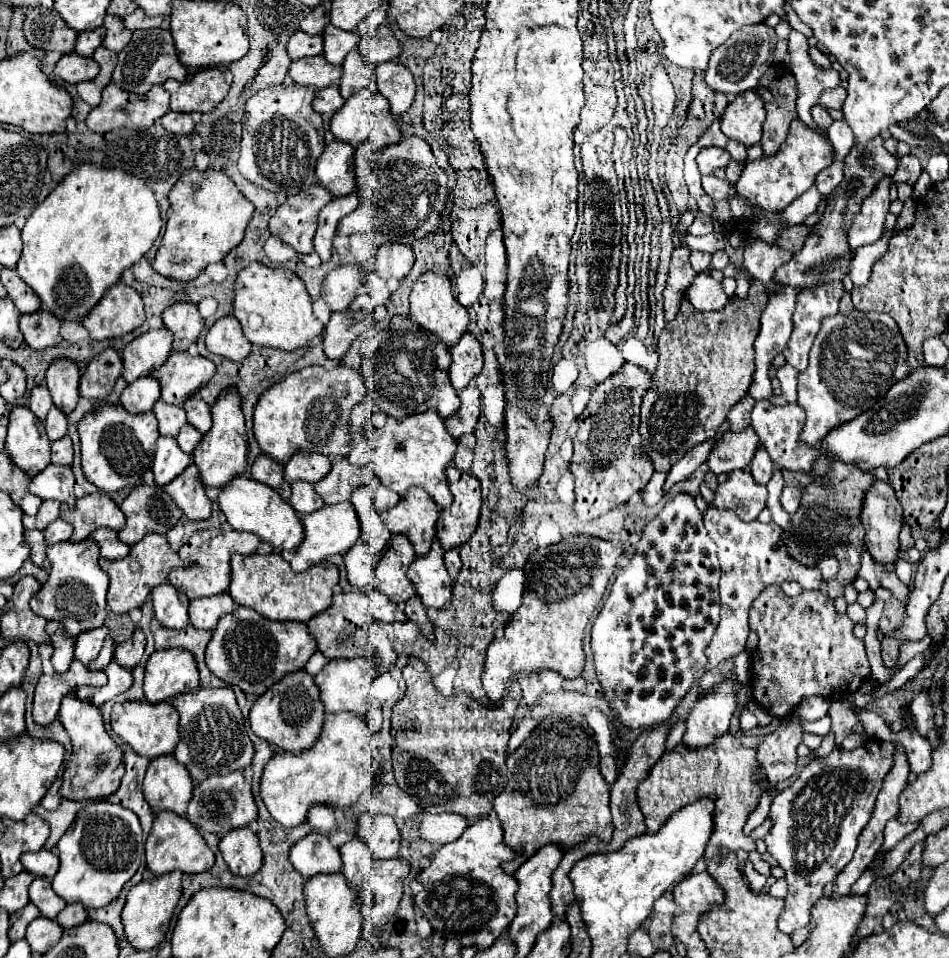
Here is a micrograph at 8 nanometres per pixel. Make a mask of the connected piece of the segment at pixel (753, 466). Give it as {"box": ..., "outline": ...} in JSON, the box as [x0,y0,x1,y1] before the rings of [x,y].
{"box":[749,446,773,486],"outline":[[[761,446],[761,448],[757,450],[757,454],[753,456],[753,460],[751,460],[751,464],[749,464],[749,472],[751,472],[753,480],[755,480],[757,484],[761,484],[761,486],[765,486],[765,484],[771,480],[773,462],[771,462],[771,458],[769,458],[769,454],[767,454],[767,450],[765,450],[763,446]]]}

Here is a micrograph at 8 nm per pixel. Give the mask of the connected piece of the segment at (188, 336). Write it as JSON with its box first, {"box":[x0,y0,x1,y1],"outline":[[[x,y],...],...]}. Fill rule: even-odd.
{"box":[163,302,203,350],"outline":[[[179,302],[165,310],[163,324],[173,334],[173,350],[187,350],[203,330],[203,318],[195,304]]]}

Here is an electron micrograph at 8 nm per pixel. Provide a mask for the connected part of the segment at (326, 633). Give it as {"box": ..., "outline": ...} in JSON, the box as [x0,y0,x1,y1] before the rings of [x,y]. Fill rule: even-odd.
{"box":[307,592,375,658],"outline":[[[349,592],[349,594],[335,594],[331,608],[327,608],[323,614],[317,614],[307,622],[309,634],[315,638],[317,648],[329,658],[357,658],[357,656],[369,656],[373,652],[373,646],[369,644],[369,630],[375,622],[371,616],[363,616],[361,608],[369,608],[367,594],[365,592]]]}

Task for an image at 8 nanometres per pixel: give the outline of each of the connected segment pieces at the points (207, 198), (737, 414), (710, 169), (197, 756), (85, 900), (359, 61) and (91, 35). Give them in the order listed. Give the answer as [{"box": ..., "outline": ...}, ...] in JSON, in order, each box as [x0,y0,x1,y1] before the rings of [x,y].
[{"box":[153,170,253,282],"outline":[[[187,170],[169,192],[171,214],[165,236],[157,250],[153,268],[165,278],[177,282],[193,280],[213,262],[221,262],[241,244],[243,232],[253,216],[253,204],[237,190],[233,180],[217,170]]]},{"box":[727,396,753,432],"outline":[[[745,396],[739,400],[739,404],[729,412],[727,416],[727,422],[729,422],[729,430],[731,432],[741,432],[745,430],[747,424],[751,424],[751,408],[753,408],[753,398],[751,396]]]},{"box":[697,146,731,174],"outline":[[[709,146],[709,148],[703,148],[697,156],[697,164],[699,164],[699,170],[701,174],[715,174],[715,170],[719,168],[725,168],[731,160],[731,154],[725,150],[725,148],[717,148],[717,146]]]},{"box":[171,688,255,782],"outline":[[[199,688],[197,692],[175,696],[171,704],[181,716],[181,742],[173,756],[177,758],[177,762],[185,764],[195,782],[203,782],[213,774],[223,776],[235,770],[245,770],[251,764],[255,754],[253,742],[247,738],[243,714],[231,688]]]},{"box":[53,800,145,908],"outline":[[[105,800],[89,802],[77,812],[75,822],[57,842],[55,852],[61,866],[53,878],[53,890],[69,904],[79,902],[85,908],[103,908],[119,896],[145,856],[139,818],[129,808]]]},{"box":[339,50,375,100],"outline":[[[353,50],[345,56],[343,62],[343,76],[339,82],[341,96],[347,100],[353,92],[369,86],[375,78],[375,70],[361,58],[359,50]]]},{"box":[75,28,105,58],"outline":[[[97,28],[97,30],[87,30],[87,32],[79,32],[79,38],[77,38],[77,46],[75,46],[75,52],[89,58],[93,56],[93,52],[101,46],[105,38],[105,28]]]}]

